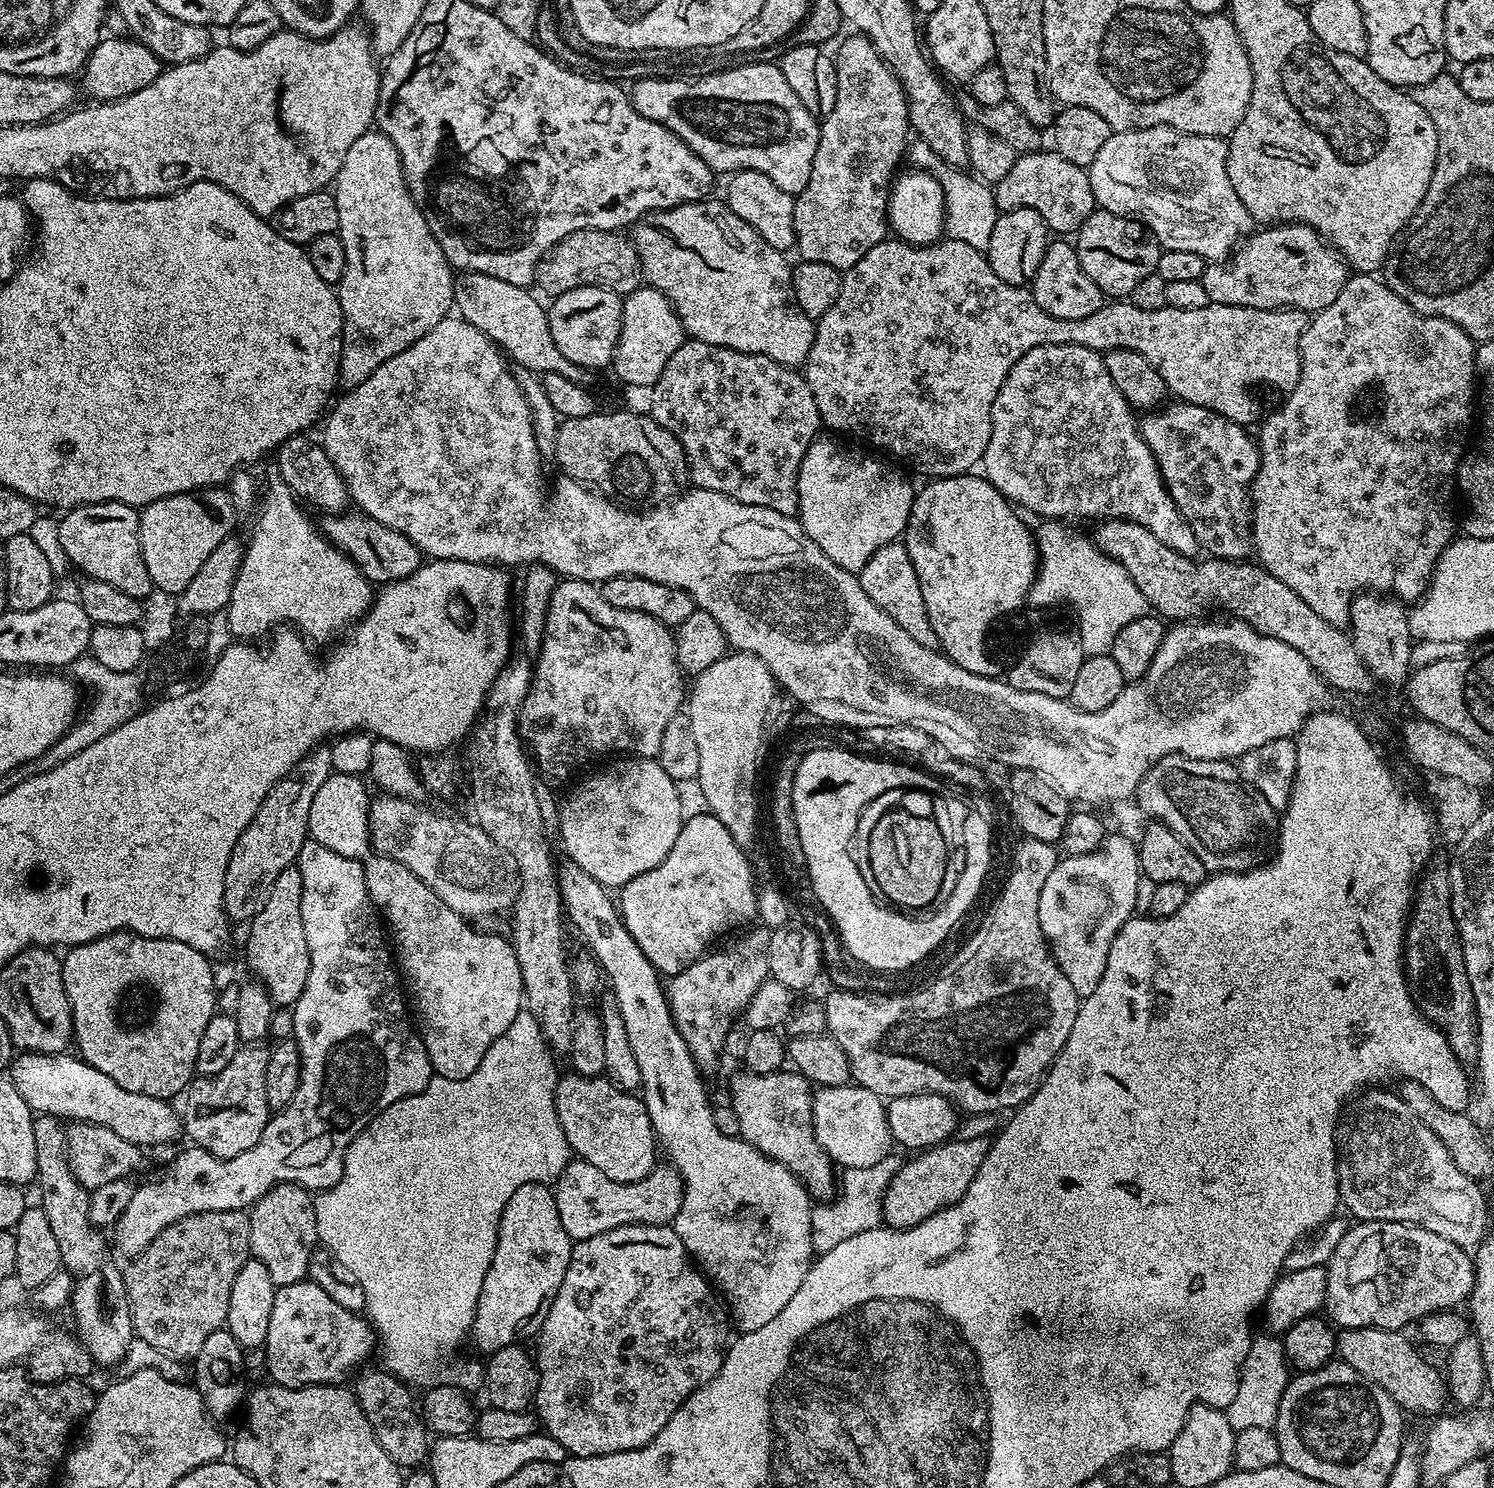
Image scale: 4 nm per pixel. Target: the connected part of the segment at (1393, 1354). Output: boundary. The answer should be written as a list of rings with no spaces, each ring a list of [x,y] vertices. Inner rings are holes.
[[[1345,1328],[1339,1333],[1336,1350],[1343,1363],[1358,1370],[1358,1374],[1371,1384],[1386,1390],[1405,1413],[1417,1412],[1420,1416],[1435,1417],[1445,1411],[1445,1377],[1441,1369],[1426,1363],[1419,1347],[1415,1343],[1412,1345],[1404,1335],[1403,1331],[1391,1332],[1385,1328]]]

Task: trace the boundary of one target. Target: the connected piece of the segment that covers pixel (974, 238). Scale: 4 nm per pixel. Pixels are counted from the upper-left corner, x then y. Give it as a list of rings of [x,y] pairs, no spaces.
[[[916,142],[910,148],[910,160],[917,169],[927,170],[936,177],[936,181],[944,191],[944,230],[947,239],[966,242],[970,246],[986,250],[990,246],[990,234],[994,230],[994,222],[998,215],[996,193],[977,175],[969,174],[959,167],[945,164],[928,144]]]

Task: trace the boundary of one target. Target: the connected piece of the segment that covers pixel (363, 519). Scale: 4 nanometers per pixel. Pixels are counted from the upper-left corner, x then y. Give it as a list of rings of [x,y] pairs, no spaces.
[[[359,510],[328,514],[323,519],[322,532],[329,543],[352,559],[360,568],[361,574],[373,585],[383,586],[405,580],[421,566],[422,553],[418,546],[414,546],[414,542],[410,542],[410,538],[406,538],[398,530],[390,530],[390,526],[382,526],[382,522]]]

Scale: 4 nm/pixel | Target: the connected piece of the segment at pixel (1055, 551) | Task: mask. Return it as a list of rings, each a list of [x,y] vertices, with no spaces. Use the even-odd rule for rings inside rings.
[[[1048,518],[1039,529],[1035,529],[1036,547],[1038,549],[1038,567],[1036,580],[1032,583],[1032,589],[1028,591],[1027,603],[1036,608],[1048,608],[1051,604],[1069,604],[1076,611],[1076,624],[1080,627],[1078,639],[1084,647],[1085,657],[1106,656],[1111,653],[1114,646],[1114,638],[1118,638],[1118,630],[1122,626],[1134,622],[1134,618],[1142,618],[1149,615],[1150,609],[1142,590],[1134,586],[1130,574],[1116,559],[1108,556],[1101,548],[1096,546],[1095,539],[1079,536],[1067,528],[1067,523],[1056,518]]]

